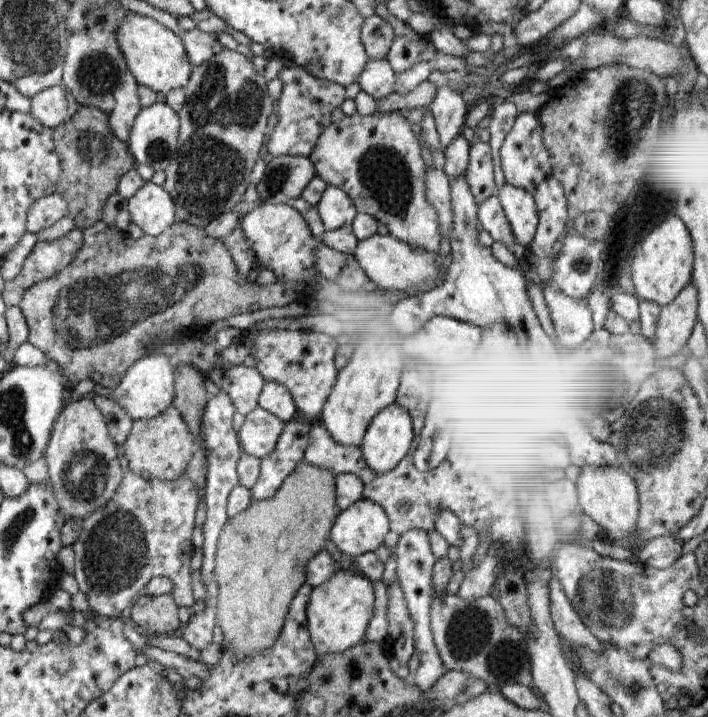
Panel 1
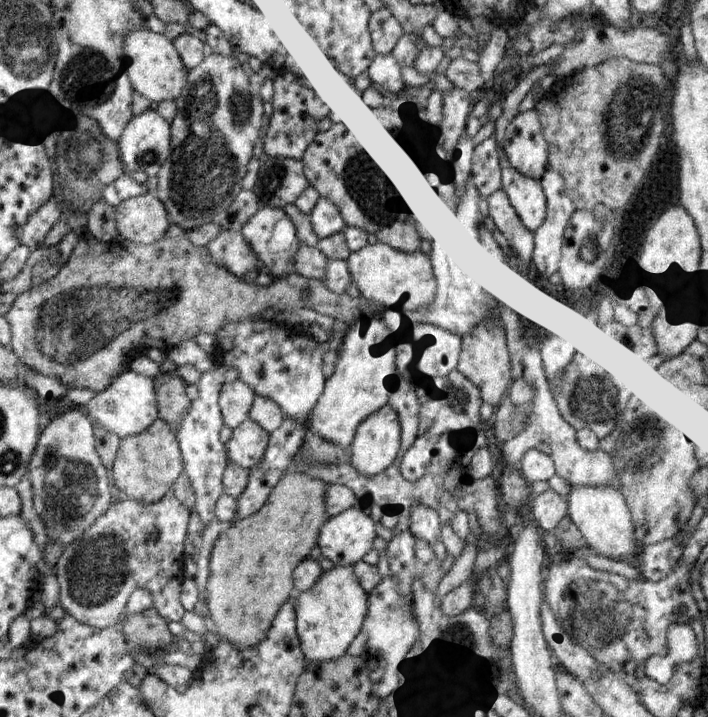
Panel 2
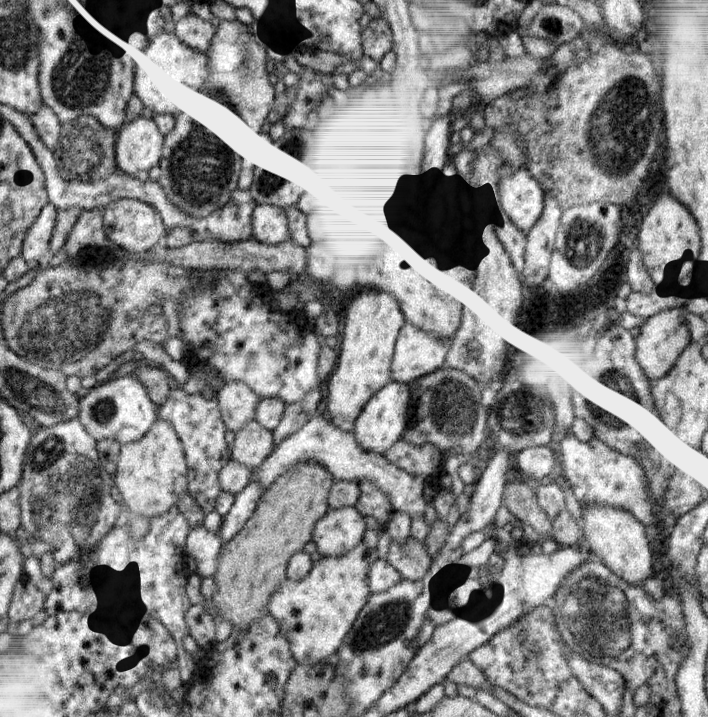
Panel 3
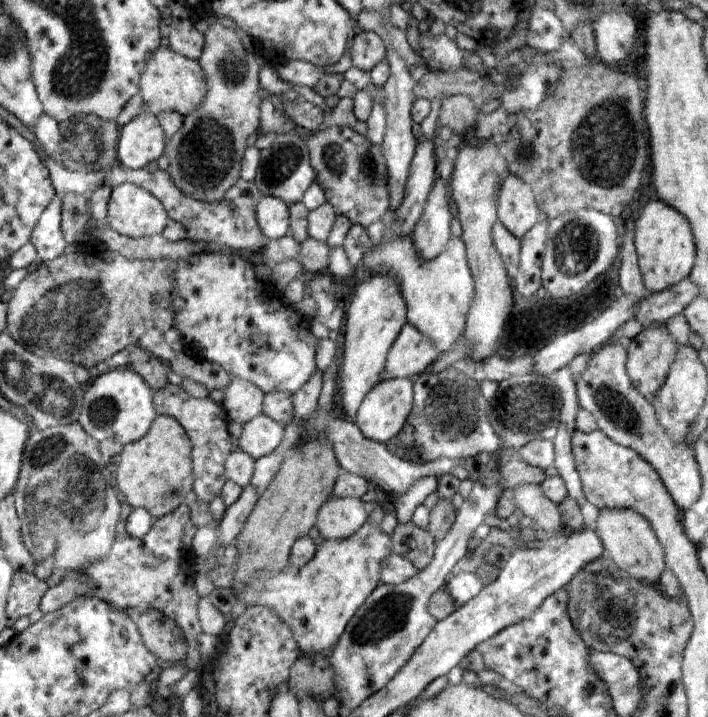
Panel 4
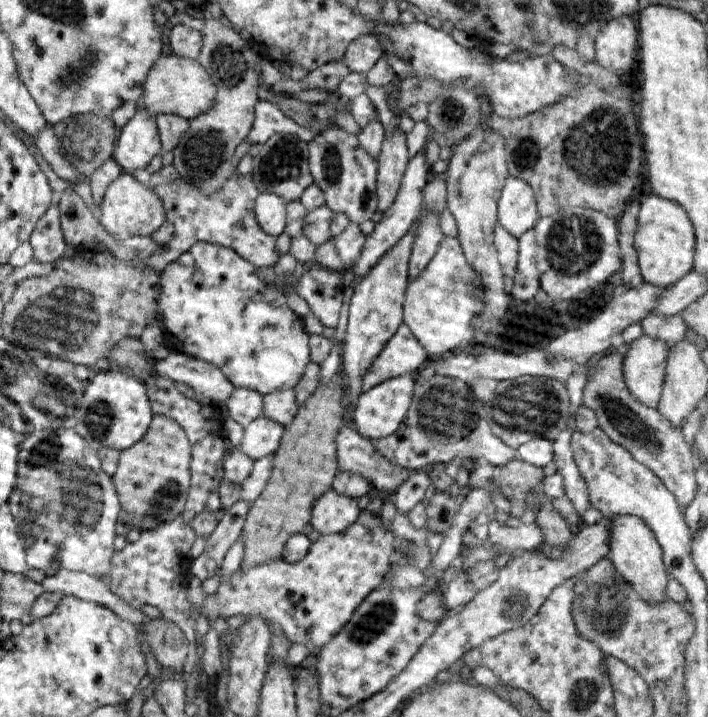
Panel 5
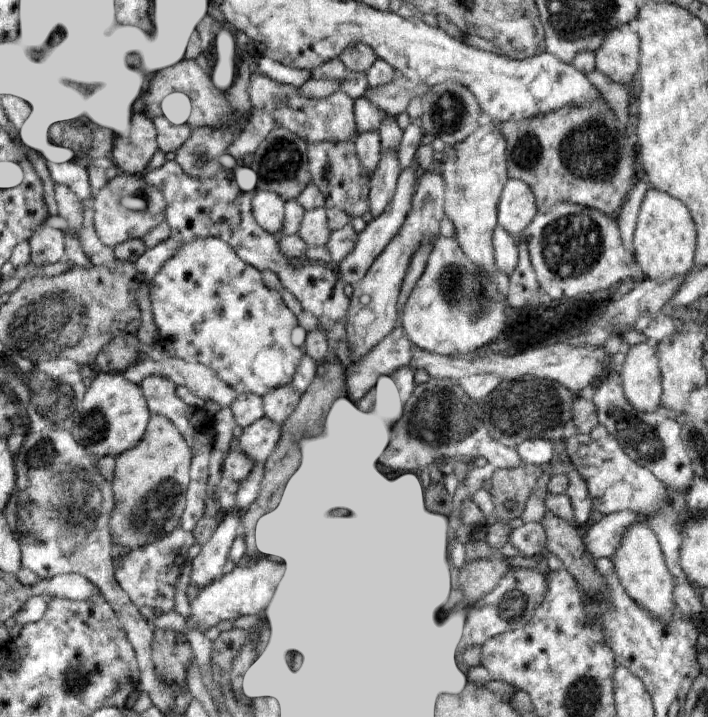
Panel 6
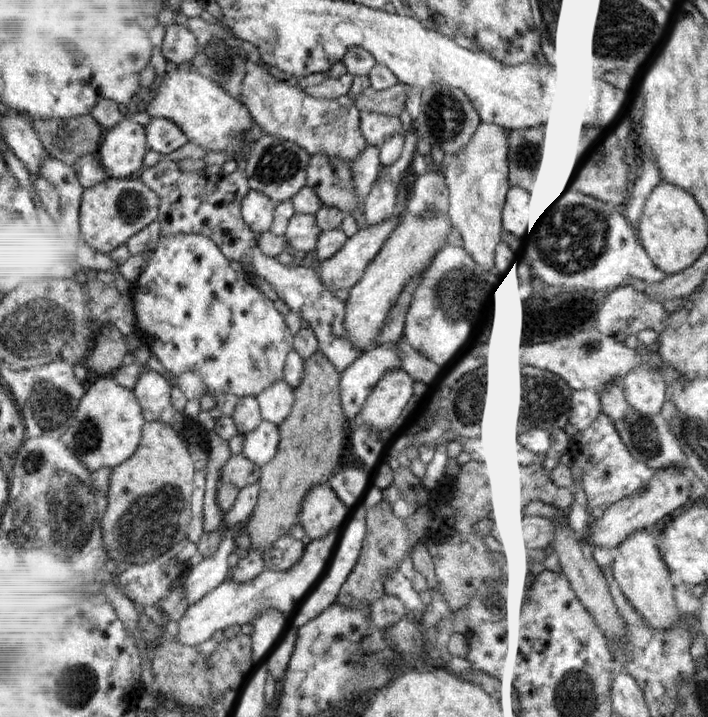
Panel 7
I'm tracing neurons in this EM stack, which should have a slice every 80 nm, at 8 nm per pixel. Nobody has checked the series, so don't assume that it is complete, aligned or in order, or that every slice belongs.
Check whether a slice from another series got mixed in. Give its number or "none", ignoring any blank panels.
none

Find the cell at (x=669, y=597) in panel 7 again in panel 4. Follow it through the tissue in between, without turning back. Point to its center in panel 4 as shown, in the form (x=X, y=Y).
(x=630, y=541)

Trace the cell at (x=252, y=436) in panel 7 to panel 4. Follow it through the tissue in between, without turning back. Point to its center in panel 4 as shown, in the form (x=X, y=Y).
(x=261, y=437)

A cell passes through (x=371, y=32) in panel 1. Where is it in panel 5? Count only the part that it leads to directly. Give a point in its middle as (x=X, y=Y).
(x=367, y=51)

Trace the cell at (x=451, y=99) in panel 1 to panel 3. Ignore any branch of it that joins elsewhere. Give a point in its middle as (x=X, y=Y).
(x=438, y=140)

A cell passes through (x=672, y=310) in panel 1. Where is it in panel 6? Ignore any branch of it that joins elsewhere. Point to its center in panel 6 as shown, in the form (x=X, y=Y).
(x=640, y=375)

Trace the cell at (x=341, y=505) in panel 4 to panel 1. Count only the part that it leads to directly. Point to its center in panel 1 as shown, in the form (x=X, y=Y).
(x=360, y=530)

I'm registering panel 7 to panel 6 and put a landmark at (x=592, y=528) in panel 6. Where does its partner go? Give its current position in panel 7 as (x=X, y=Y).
(x=589, y=522)

